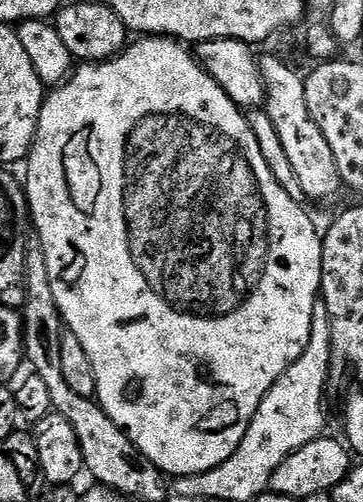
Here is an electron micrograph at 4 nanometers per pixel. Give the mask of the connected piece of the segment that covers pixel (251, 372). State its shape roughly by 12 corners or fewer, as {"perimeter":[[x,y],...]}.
{"perimeter":[[181,41],[44,97],[30,224],[105,414],[214,470],[321,229]]}

